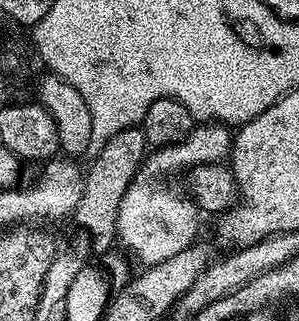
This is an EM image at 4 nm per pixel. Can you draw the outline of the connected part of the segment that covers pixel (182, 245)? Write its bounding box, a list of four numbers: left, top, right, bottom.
[117,122,232,266]

